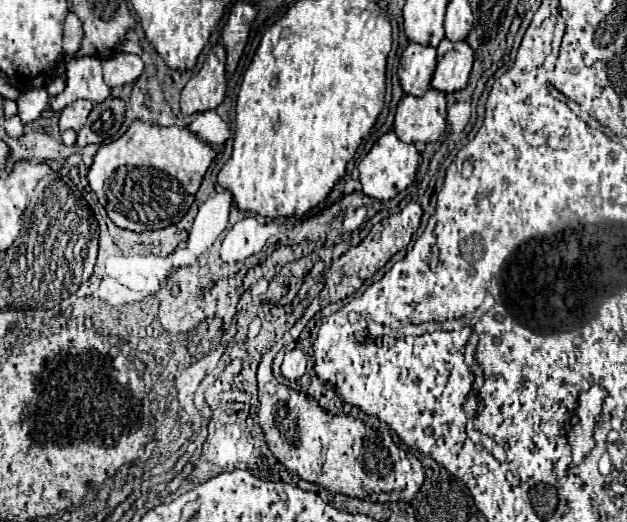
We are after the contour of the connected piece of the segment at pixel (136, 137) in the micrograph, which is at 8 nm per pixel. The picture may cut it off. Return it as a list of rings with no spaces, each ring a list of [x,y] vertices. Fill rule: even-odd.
[[[134,120],[124,136],[96,152],[88,170],[88,182],[100,204],[106,208],[108,218],[118,228],[132,232],[160,230],[184,218],[214,156],[214,150],[198,140],[188,128],[162,128]]]

